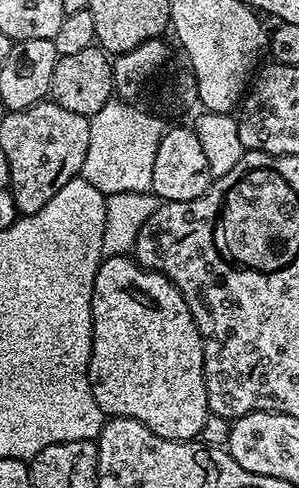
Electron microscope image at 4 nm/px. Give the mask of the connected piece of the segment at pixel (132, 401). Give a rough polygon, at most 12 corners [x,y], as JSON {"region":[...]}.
{"region":[[127,254],[93,282],[91,393],[193,440],[203,339],[168,276]]}

